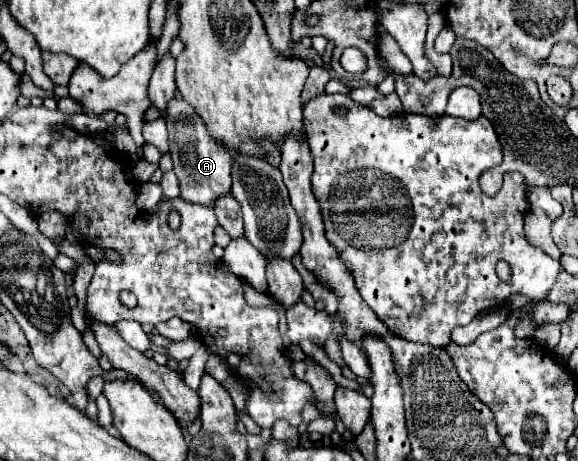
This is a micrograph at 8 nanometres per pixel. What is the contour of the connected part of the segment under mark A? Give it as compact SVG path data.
M176 94L174 100L168 104L168 142L170 156L174 162L174 174L178 176L180 184L180 198L184 198L184 202L212 206L218 200L218 196L230 192L232 186L230 154L214 142L200 116L194 114L192 106L186 104L180 98L180 94Z

